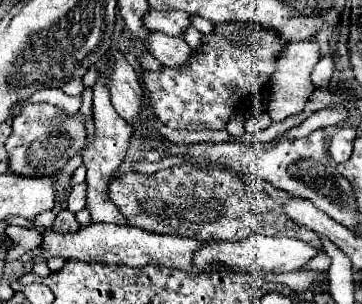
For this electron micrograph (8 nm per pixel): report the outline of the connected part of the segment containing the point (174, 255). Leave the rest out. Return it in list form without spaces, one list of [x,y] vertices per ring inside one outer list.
[[[92,223],[84,229],[78,229],[76,233],[56,233],[56,231],[46,231],[44,233],[44,241],[42,241],[42,247],[44,247],[44,257],[64,257],[64,259],[82,259],[82,261],[98,261],[98,263],[114,263],[114,265],[128,265],[128,267],[146,267],[146,265],[162,265],[162,267],[172,267],[172,269],[182,269],[182,271],[192,271],[196,273],[196,269],[192,269],[192,265],[188,265],[188,253],[192,253],[192,249],[196,249],[196,245],[200,245],[200,241],[196,239],[186,239],[186,237],[176,237],[176,235],[158,235],[158,233],[150,233],[150,231],[144,231],[144,229],[138,229],[138,227],[130,227],[130,225],[116,225],[116,223]]]

